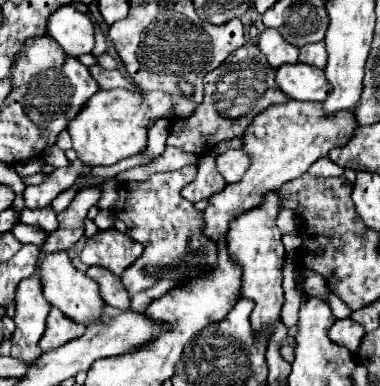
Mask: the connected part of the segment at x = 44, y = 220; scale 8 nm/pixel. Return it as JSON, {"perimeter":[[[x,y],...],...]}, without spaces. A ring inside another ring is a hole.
{"perimeter":[[[47,206],[47,208],[39,208],[39,210],[29,210],[25,208],[21,212],[21,218],[19,218],[23,224],[29,224],[29,226],[37,226],[41,228],[45,234],[51,234],[57,230],[57,216],[55,212]]]}

